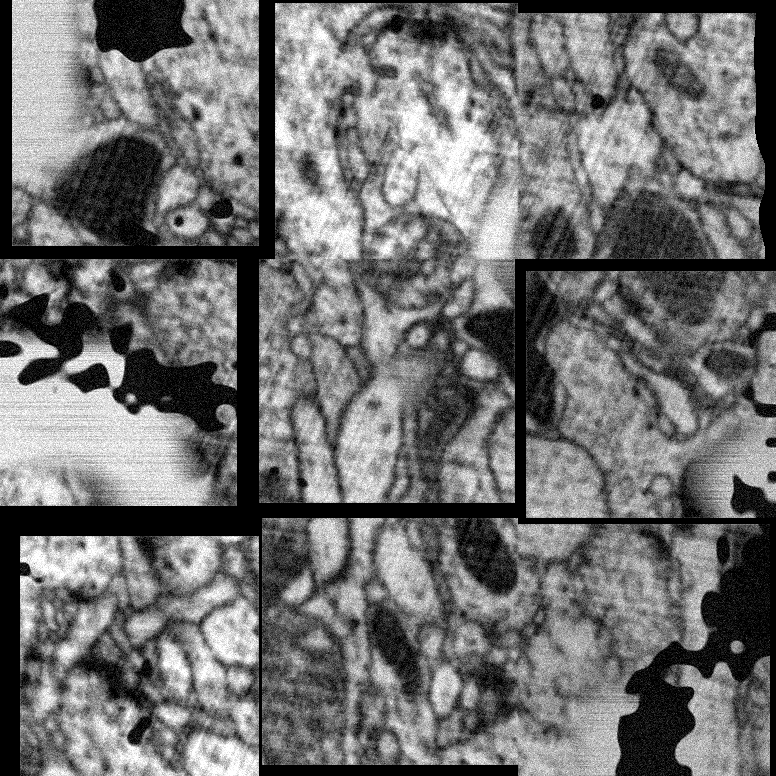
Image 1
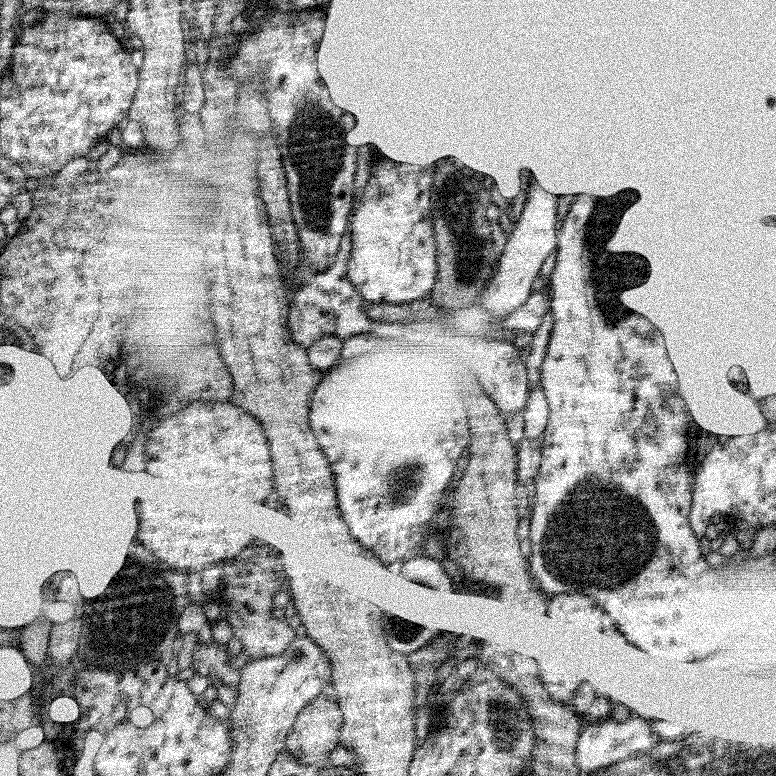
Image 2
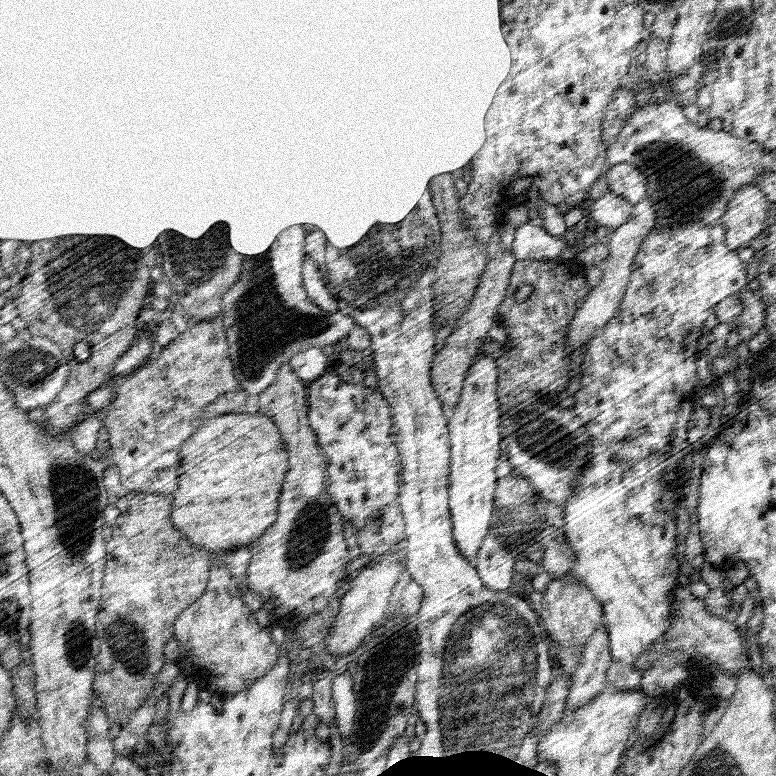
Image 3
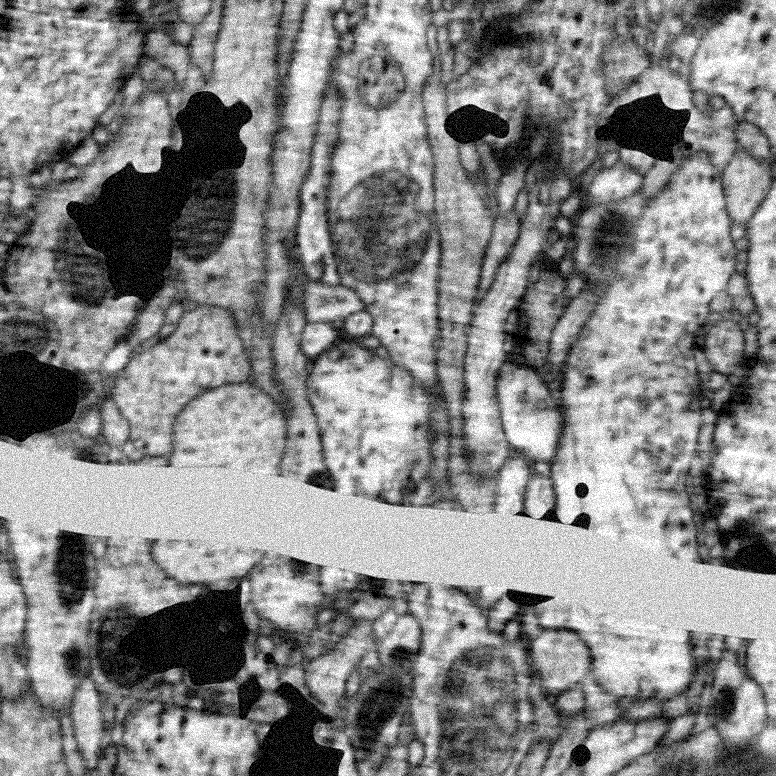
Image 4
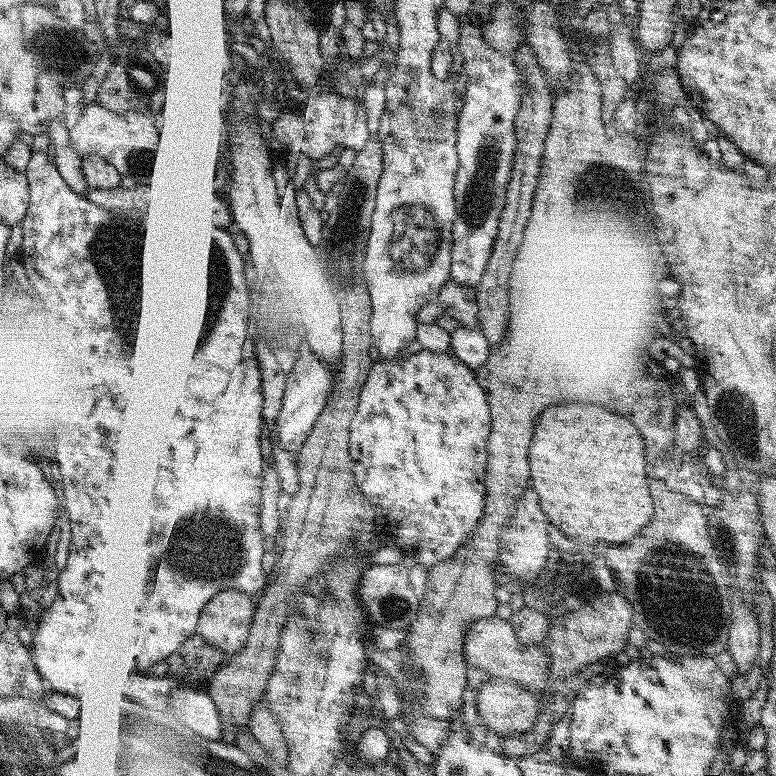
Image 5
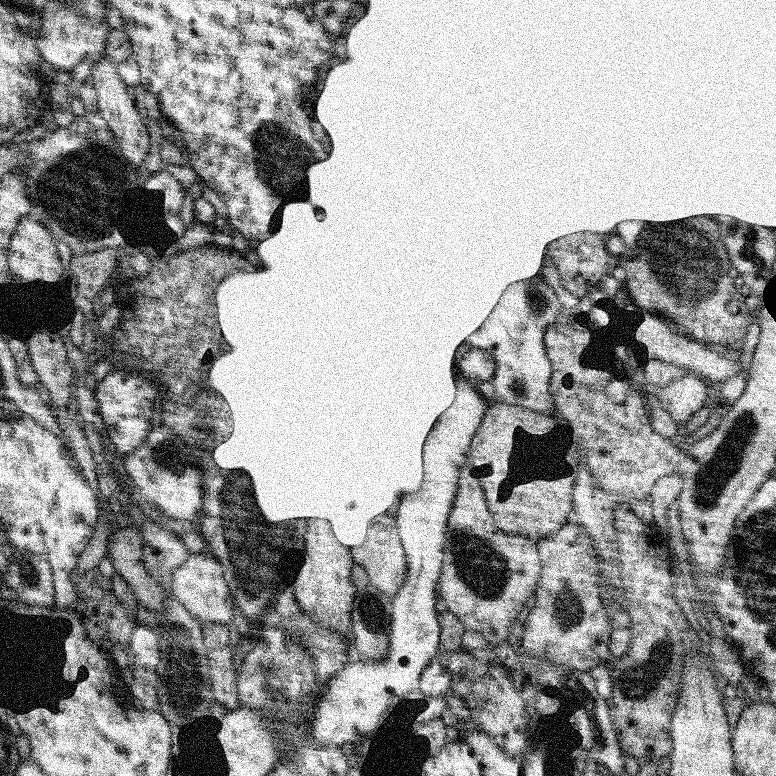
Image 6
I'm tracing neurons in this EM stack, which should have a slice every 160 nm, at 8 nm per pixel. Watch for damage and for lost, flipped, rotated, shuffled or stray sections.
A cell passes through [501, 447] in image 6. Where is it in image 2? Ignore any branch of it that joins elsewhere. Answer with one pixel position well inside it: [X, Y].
[206, 468]

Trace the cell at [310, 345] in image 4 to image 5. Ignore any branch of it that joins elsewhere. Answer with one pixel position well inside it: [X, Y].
[471, 348]

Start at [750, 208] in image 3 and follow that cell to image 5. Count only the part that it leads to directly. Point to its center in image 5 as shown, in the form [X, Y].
[7, 191]

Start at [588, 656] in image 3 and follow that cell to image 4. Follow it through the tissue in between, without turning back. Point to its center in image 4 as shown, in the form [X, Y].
[563, 751]

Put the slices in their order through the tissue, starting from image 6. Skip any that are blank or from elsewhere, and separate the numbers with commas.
6, 1, 3, 4, 5, 2

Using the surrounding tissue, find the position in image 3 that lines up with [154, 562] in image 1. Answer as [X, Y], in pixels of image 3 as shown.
[651, 529]

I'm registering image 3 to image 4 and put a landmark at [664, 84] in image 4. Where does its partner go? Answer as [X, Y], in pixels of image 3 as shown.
[659, 110]

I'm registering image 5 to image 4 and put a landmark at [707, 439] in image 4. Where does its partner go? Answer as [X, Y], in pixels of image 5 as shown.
[51, 479]

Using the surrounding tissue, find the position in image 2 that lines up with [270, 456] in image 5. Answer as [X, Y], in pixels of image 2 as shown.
[541, 444]

